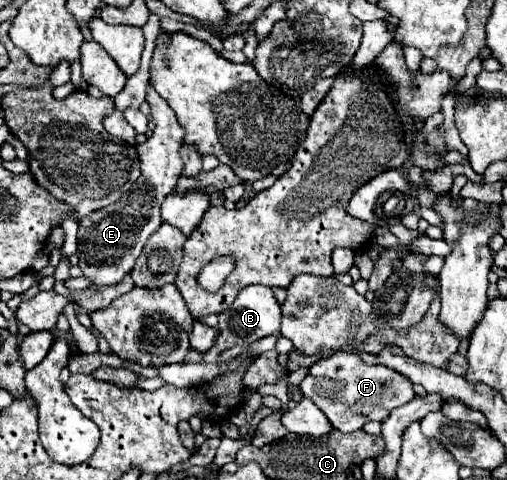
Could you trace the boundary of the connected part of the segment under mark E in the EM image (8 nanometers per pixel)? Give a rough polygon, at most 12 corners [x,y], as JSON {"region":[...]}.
{"region":[[147,87],[153,135],[129,195],[79,221],[93,289],[131,271],[181,177],[183,129]]}

